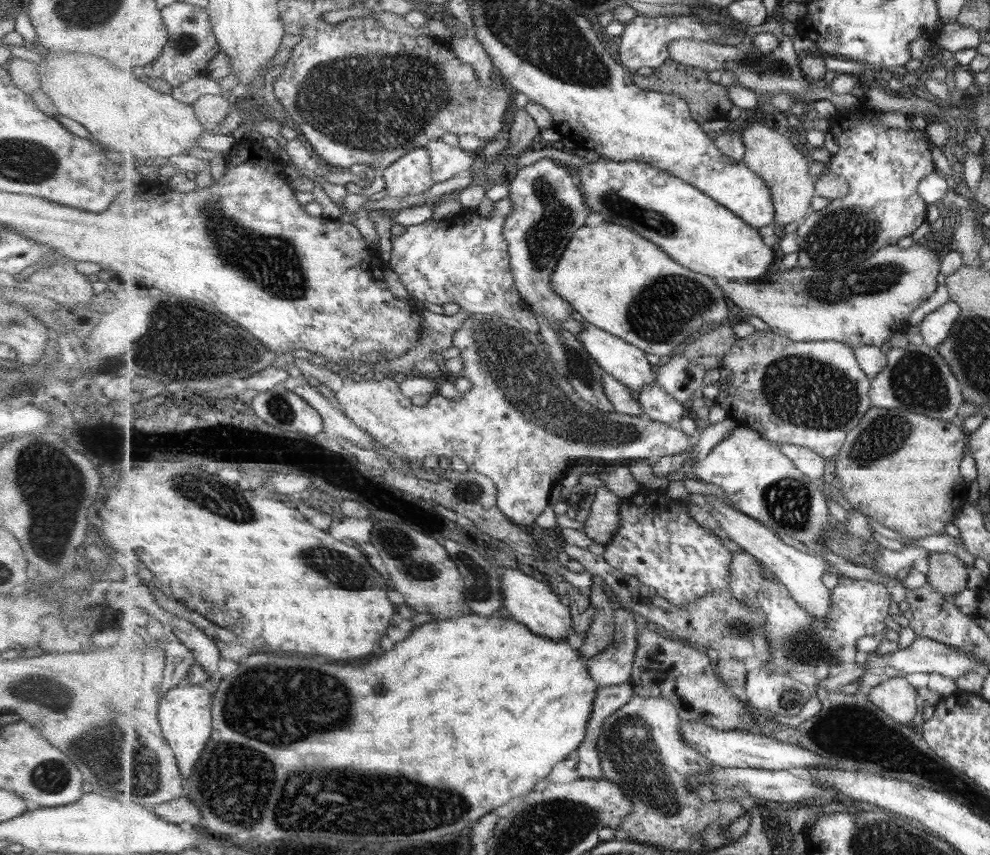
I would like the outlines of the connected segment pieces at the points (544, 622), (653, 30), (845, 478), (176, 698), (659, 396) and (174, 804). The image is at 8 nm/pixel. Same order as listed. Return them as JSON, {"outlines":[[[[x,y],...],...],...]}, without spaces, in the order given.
{"outlines":[[[[503,567],[501,574],[504,606],[515,621],[527,626],[535,634],[553,640],[563,640],[569,636],[575,627],[570,608],[563,604],[561,597],[548,584],[523,571],[507,567]]],[[[638,14],[625,24],[624,32],[620,35],[620,47],[618,48],[618,57],[621,58],[621,64],[627,69],[637,70],[637,68],[656,69],[669,59],[669,47],[671,41],[681,39],[693,39],[698,41],[707,41],[717,44],[723,44],[718,40],[723,36],[723,28],[715,22],[703,25],[701,22],[693,21],[689,15],[680,17],[651,17]]],[[[873,407],[859,426],[849,432],[845,446],[835,457],[836,474],[841,479],[844,497],[852,507],[909,541],[943,534],[945,526],[954,522],[956,512],[968,501],[968,484],[961,475],[968,435],[958,423],[929,418],[929,415],[909,410]]],[[[189,682],[169,689],[160,700],[160,723],[167,742],[173,747],[181,772],[185,778],[196,769],[197,761],[204,753],[213,732],[213,693],[204,686]]],[[[649,383],[637,396],[640,400],[639,404],[645,415],[653,420],[679,427],[681,416],[689,415],[690,411],[688,406],[681,404],[665,391],[659,383]]],[[[185,794],[179,798],[173,798],[169,802],[163,802],[163,804],[153,804],[152,810],[161,820],[171,822],[171,824],[180,825],[183,822],[190,822],[195,826],[203,824],[203,816],[201,816],[199,808],[195,804],[191,804],[191,799]]]]}

